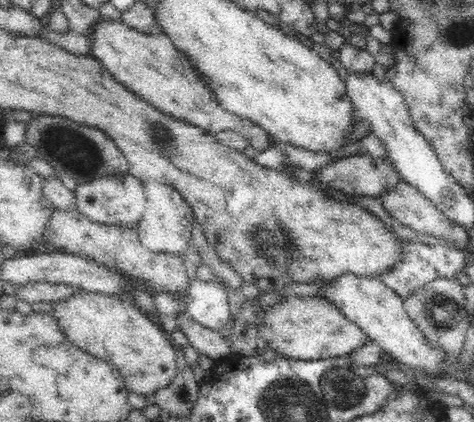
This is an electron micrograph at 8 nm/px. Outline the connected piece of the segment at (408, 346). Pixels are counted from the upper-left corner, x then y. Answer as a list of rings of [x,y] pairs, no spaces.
[[[344,274],[342,278],[334,282],[316,282],[316,286],[322,290],[320,294],[322,299],[337,306],[346,318],[365,331],[369,340],[379,344],[381,350],[387,352],[396,362],[408,364],[412,368],[424,368],[432,374],[452,370],[452,364],[442,362],[442,352],[436,348],[430,348],[428,346],[430,342],[424,342],[424,334],[417,329],[416,323],[407,315],[404,301],[379,278],[360,278],[355,277],[354,274]]]

